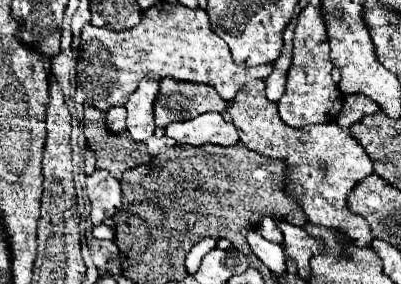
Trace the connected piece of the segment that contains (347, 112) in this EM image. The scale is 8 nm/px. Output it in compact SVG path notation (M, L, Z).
M351 94L351 96L343 96L343 108L341 112L337 114L337 126L341 130L345 130L347 134L353 136L351 132L351 126L357 124L357 120L369 116L369 114L375 114L379 112L381 106L375 104L375 100L371 100L369 96L363 96L363 94Z

